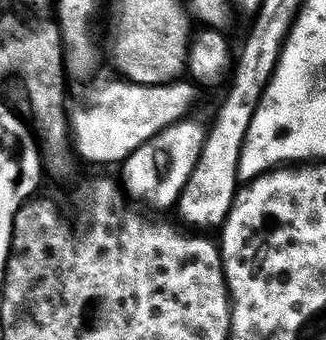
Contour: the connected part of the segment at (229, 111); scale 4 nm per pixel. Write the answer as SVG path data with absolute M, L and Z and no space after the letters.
M247 91L226 92L227 98L217 117L217 121L208 132L205 149L201 153L200 162L196 165L188 185L178 201L178 210L191 223L201 227L222 226L233 208L233 201L239 192L237 173L240 172L241 149L249 133L256 110L260 108L262 93Z

